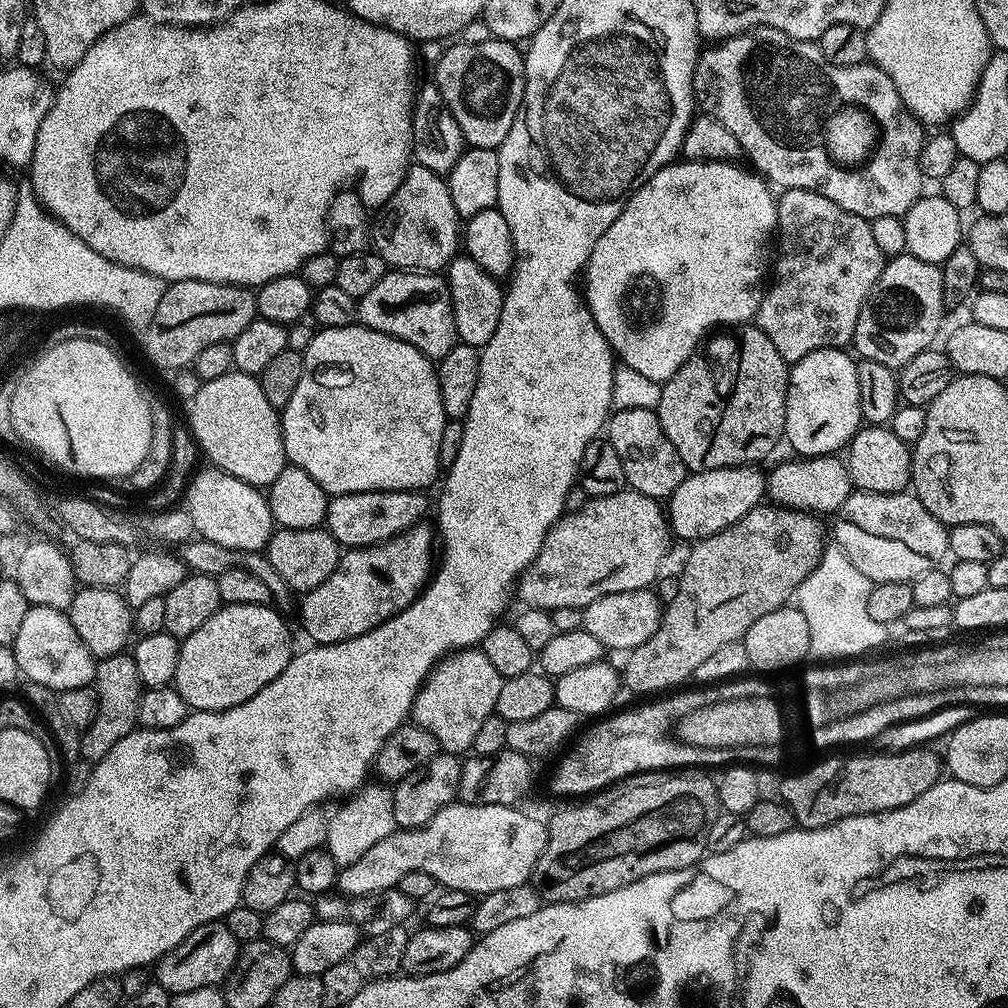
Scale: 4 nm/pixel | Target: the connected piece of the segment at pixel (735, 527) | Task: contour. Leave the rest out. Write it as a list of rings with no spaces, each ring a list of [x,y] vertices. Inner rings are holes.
[[[764,502],[759,506],[751,508],[746,515],[738,522],[734,522],[730,526],[726,526],[722,530],[718,530],[718,534],[710,534],[703,540],[697,540],[691,545],[692,548],[688,552],[688,557],[684,560],[684,569],[680,572],[680,585],[676,588],[676,593],[672,596],[672,601],[667,601],[666,607],[663,609],[660,625],[654,634],[650,634],[650,638],[646,638],[646,642],[642,642],[642,646],[631,649],[627,653],[628,661],[622,667],[622,684],[625,689],[628,688],[632,692],[656,692],[652,694],[660,694],[665,690],[675,689],[677,686],[683,685],[683,680],[692,680],[698,670],[698,662],[710,658],[710,654],[714,654],[714,650],[726,646],[726,642],[734,642],[735,640],[743,641],[746,630],[750,630],[750,626],[754,626],[754,622],[758,622],[758,618],[764,617],[765,614],[774,614],[774,610],[785,607],[795,597],[797,586],[804,581],[814,570],[814,566],[818,566],[818,562],[822,558],[826,547],[826,539],[824,540],[824,524],[819,515],[800,511],[797,508],[787,508],[785,506],[777,506],[772,502]]]

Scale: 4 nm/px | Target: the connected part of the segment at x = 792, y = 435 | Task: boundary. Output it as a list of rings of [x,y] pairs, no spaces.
[[[823,348],[806,354],[798,363],[791,365],[788,373],[784,434],[786,444],[796,451],[793,453],[797,457],[831,456],[839,453],[851,442],[853,434],[860,431],[862,427],[862,417],[858,406],[857,361],[851,355],[848,357],[848,354],[842,348]]]

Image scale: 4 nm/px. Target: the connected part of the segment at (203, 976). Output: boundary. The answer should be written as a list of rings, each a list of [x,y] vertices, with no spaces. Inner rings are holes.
[[[215,920],[209,924],[199,924],[189,936],[178,942],[178,946],[174,946],[174,950],[170,950],[155,961],[155,983],[163,986],[170,994],[202,990],[202,986],[214,988],[223,985],[240,950],[241,945],[237,944],[234,934],[230,934],[230,930],[223,922]]]

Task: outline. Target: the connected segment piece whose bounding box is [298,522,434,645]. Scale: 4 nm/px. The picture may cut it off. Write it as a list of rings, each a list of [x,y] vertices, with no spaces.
[[[419,522],[381,544],[345,551],[334,574],[322,586],[303,593],[298,612],[300,608],[300,620],[313,645],[337,644],[366,634],[415,602],[434,572],[434,532],[425,524]]]

